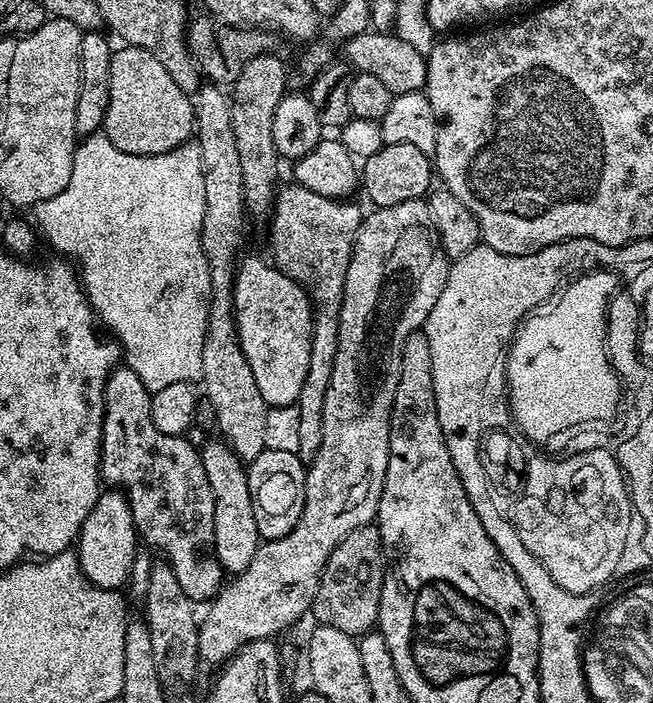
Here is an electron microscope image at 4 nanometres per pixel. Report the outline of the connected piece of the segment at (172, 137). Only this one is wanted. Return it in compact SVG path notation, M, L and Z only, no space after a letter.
M120 46L110 58L110 102L103 133L126 154L157 156L180 149L193 139L196 127L194 100L174 82L170 70L150 50Z

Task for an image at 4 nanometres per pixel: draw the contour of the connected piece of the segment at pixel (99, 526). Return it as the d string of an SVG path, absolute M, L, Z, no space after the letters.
M120 490L101 491L94 502L94 510L86 514L86 522L80 527L78 555L84 576L99 588L123 589L129 583L137 545L136 523L127 496Z

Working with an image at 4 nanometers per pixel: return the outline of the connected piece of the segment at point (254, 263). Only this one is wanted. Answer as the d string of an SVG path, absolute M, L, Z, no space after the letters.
M245 255L239 261L234 282L234 310L236 311L236 329L250 362L250 371L254 373L254 382L262 390L262 398L271 407L290 407L295 405L302 390L302 378L306 378L306 366L310 366L310 348L312 342L312 301L301 284L296 284L275 263L263 260L260 256Z

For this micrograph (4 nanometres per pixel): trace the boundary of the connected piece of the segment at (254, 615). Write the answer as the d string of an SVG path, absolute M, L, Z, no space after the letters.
M427 199L398 202L398 206L376 208L372 213L365 215L360 221L360 229L354 242L354 250L350 258L350 266L346 270L344 283L344 301L340 315L340 329L338 330L338 354L334 358L334 374L330 376L330 390L326 390L326 406L322 406L322 446L318 446L316 457L307 465L304 478L304 509L290 534L277 540L265 540L259 550L254 554L250 566L242 573L233 575L216 593L214 599L207 605L208 613L203 613L198 624L198 650L200 659L205 665L223 665L232 659L241 648L255 640L272 640L279 632L284 632L303 612L307 613L314 602L314 594L318 590L318 582L322 578L322 570L330 558L330 554L350 534L350 530L358 530L358 526L366 526L376 519L376 511L382 498L382 490L386 482L388 469L388 455L390 454L390 426L392 425L392 407L394 406L394 390L398 390L398 374L402 374L402 346L406 346L406 338L410 334L421 331L428 320L430 310L434 310L434 302L438 302L438 294L442 294L442 286L446 286L450 257L442 250L432 215L428 209Z

